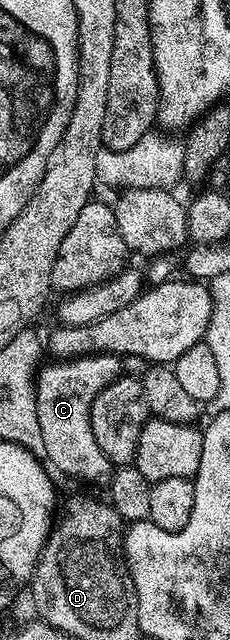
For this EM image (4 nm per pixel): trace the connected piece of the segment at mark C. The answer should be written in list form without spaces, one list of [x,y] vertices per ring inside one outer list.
[[[97,352],[89,356],[59,358],[51,363],[55,364],[44,363],[35,377],[37,422],[41,426],[43,439],[42,455],[47,456],[46,463],[52,469],[55,467],[75,480],[106,485],[111,479],[113,466],[109,458],[101,454],[97,438],[93,438],[91,407],[93,398],[97,398],[105,386],[119,379],[124,371],[124,361],[112,353]]]

